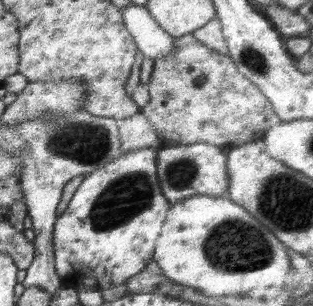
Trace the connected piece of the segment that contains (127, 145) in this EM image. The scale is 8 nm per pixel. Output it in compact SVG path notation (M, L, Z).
M141 112L119 121L119 133L120 149L123 154L147 147L159 149L161 142L163 143L163 141L159 141L159 133L156 132L151 121Z

